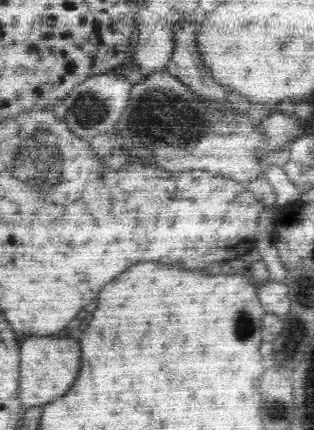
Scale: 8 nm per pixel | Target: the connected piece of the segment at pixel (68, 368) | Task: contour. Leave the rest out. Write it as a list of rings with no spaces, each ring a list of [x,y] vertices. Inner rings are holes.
[[[28,336],[19,343],[18,394],[25,408],[43,406],[68,393],[80,373],[80,343],[68,337]]]

